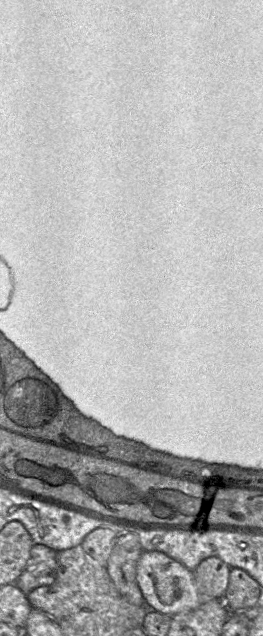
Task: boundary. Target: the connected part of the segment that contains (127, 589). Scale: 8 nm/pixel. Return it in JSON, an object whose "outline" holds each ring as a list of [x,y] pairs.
{"outline":[[[119,535],[107,562],[107,571],[119,593],[131,604],[145,606],[136,580],[137,562],[143,553],[138,536]]]}

